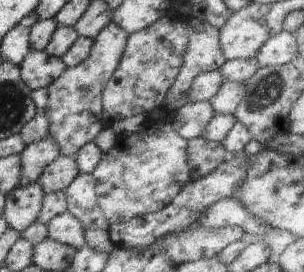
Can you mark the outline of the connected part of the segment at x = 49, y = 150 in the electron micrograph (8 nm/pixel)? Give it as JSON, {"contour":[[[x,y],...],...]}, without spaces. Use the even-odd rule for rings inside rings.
{"contour":[[[39,139],[19,153],[19,163],[21,163],[21,177],[17,187],[27,187],[29,183],[37,183],[41,173],[47,165],[59,157],[59,145],[51,139]]]}

